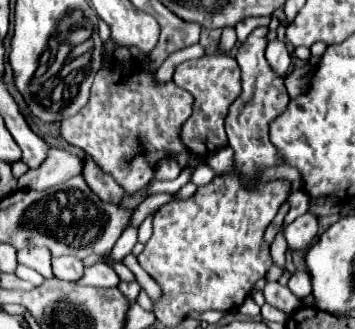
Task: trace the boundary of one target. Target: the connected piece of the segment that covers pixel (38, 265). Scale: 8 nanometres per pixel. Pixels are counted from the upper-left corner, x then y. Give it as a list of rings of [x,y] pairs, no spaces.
[[[34,247],[34,249],[22,249],[22,251],[18,251],[18,263],[26,265],[26,267],[32,267],[42,277],[52,277],[50,257],[52,255],[44,247]]]

